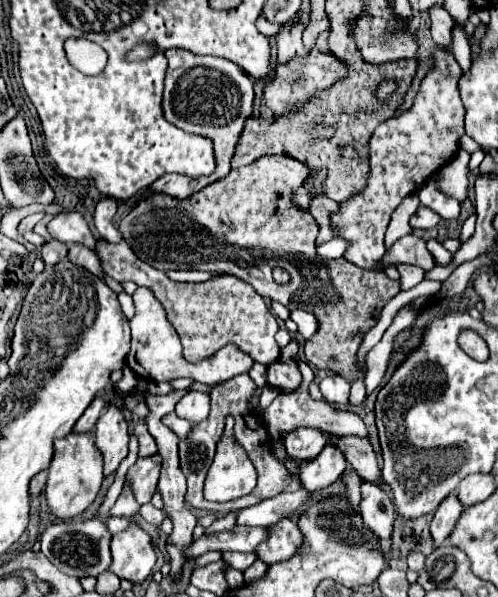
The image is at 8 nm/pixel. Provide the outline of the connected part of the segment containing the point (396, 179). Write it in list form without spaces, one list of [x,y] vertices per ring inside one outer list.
[[[435,46],[433,68],[421,80],[413,98],[413,106],[383,124],[369,140],[371,172],[361,192],[339,202],[339,210],[331,216],[331,232],[335,238],[349,242],[343,258],[359,268],[377,268],[385,252],[383,236],[393,210],[413,192],[419,192],[433,174],[437,174],[459,150],[459,138],[465,134],[465,106],[459,96],[459,78],[463,70],[451,48]]]

